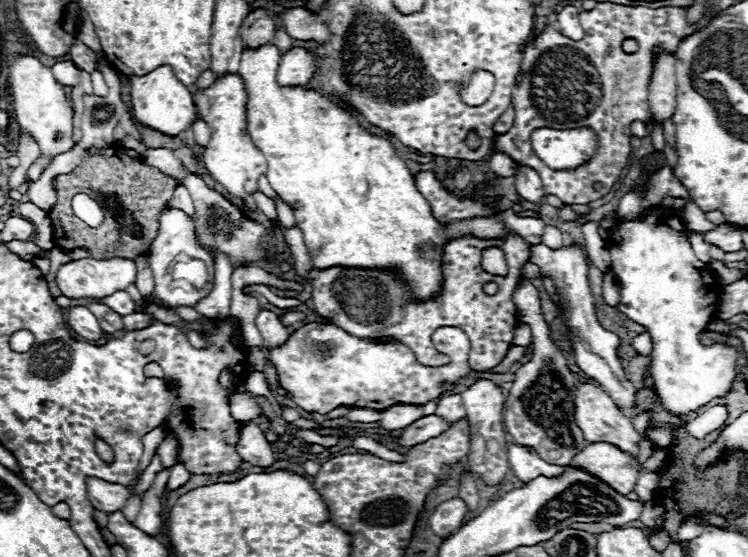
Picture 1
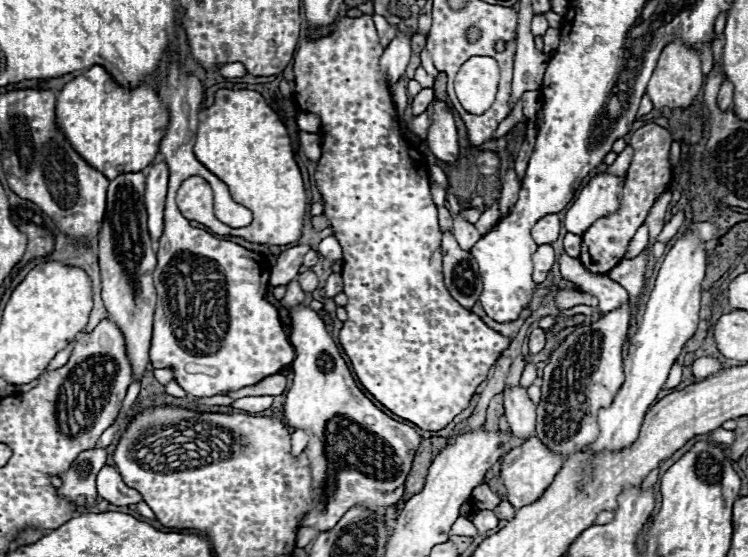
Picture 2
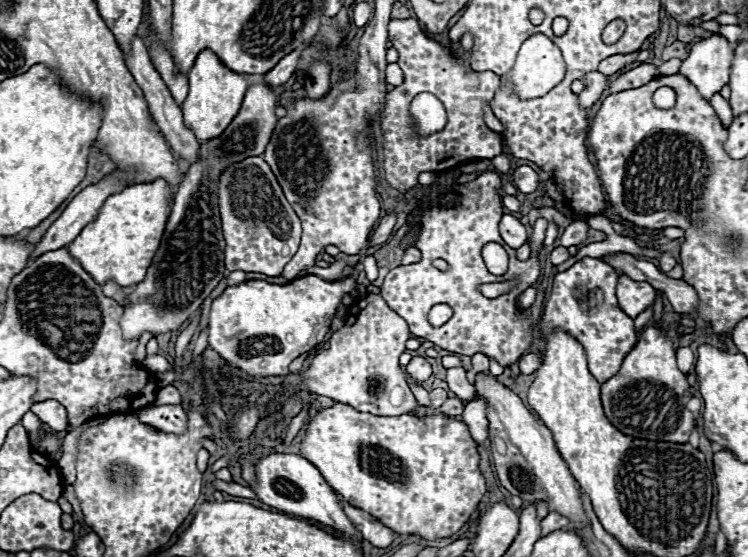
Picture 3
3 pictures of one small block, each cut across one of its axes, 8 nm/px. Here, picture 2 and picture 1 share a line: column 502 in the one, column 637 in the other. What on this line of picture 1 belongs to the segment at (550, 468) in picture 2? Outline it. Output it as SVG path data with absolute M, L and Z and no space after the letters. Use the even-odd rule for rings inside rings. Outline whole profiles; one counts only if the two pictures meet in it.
M608 442L588 444L580 456L574 456L572 466L588 468L594 476L600 476L608 486L620 494L630 494L642 474L642 466L636 456L630 456Z

